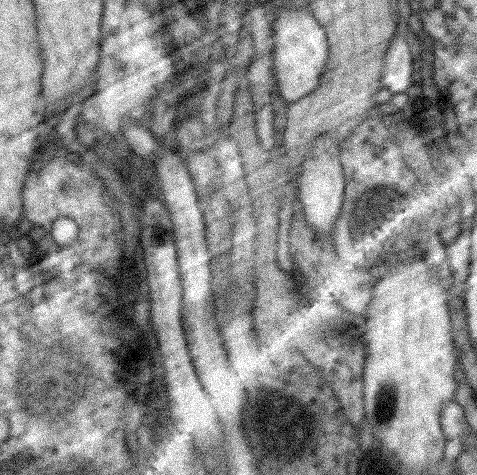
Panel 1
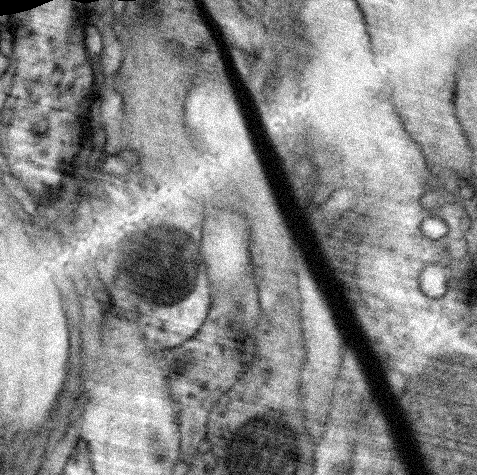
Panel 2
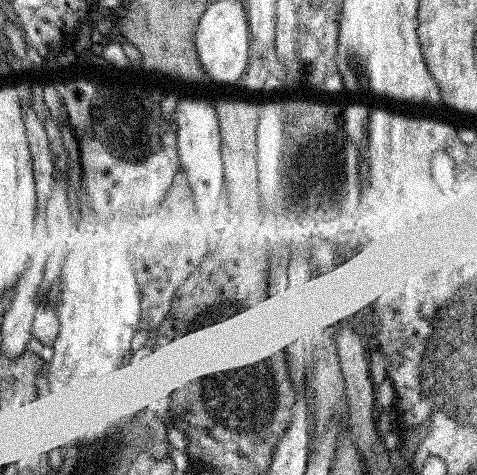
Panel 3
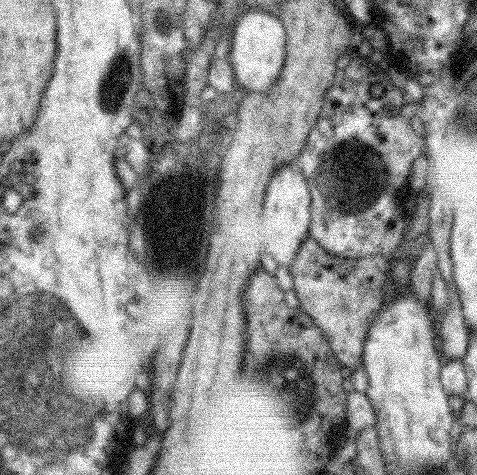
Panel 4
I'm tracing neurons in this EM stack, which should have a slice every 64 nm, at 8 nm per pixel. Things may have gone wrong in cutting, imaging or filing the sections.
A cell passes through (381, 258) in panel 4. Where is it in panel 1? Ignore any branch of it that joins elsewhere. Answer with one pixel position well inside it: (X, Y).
(332, 341)

